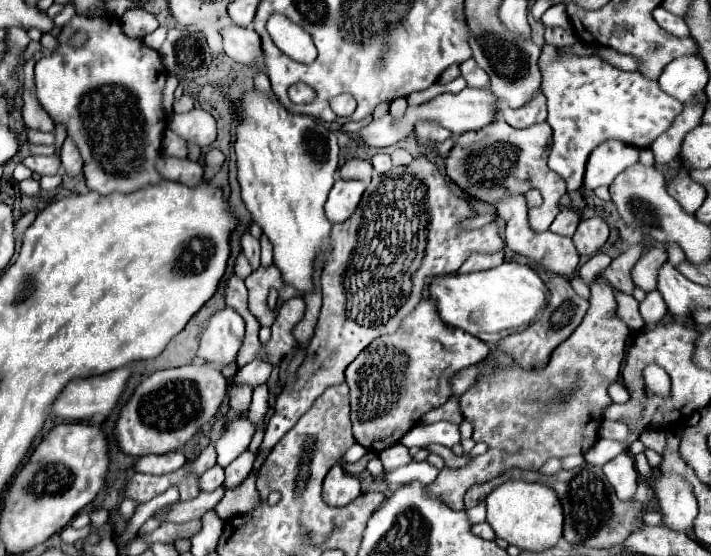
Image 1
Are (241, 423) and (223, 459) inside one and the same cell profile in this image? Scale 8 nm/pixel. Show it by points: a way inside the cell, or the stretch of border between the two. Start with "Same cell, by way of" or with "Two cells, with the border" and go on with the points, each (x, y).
Same cell, by way of (235, 441)

